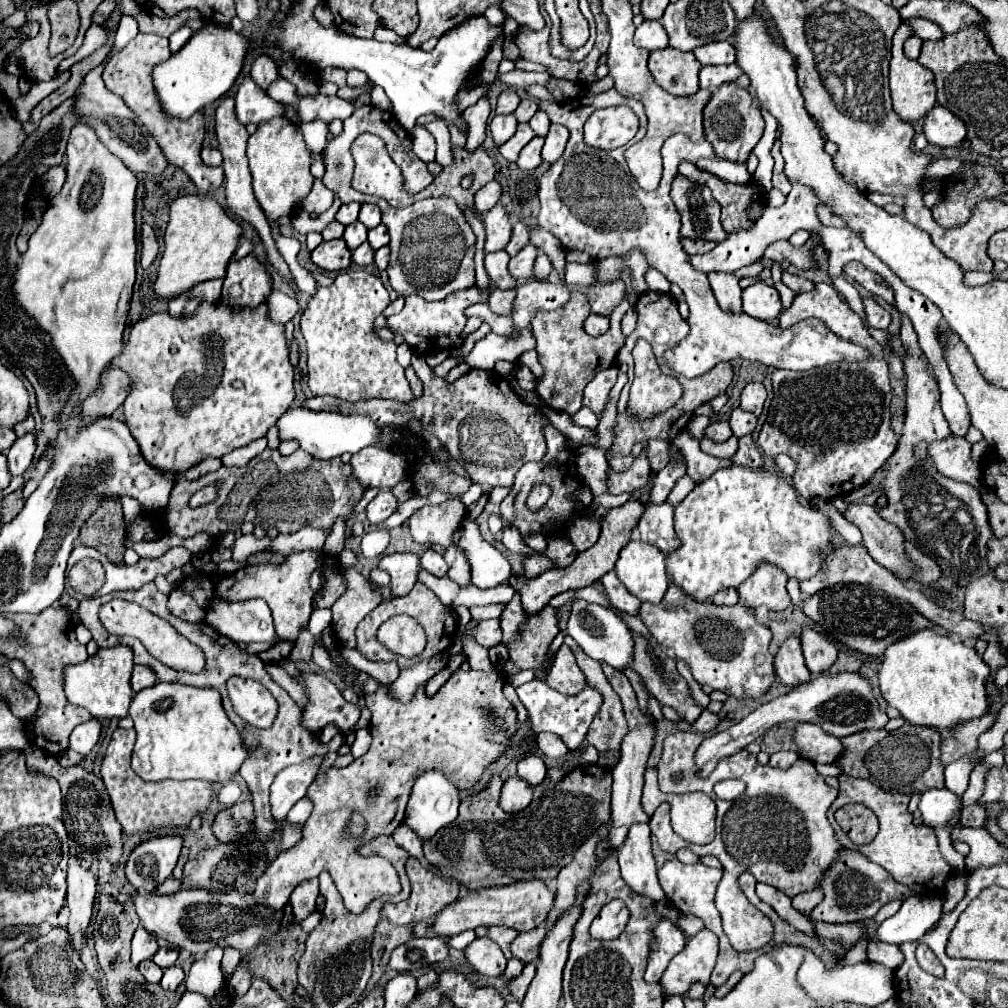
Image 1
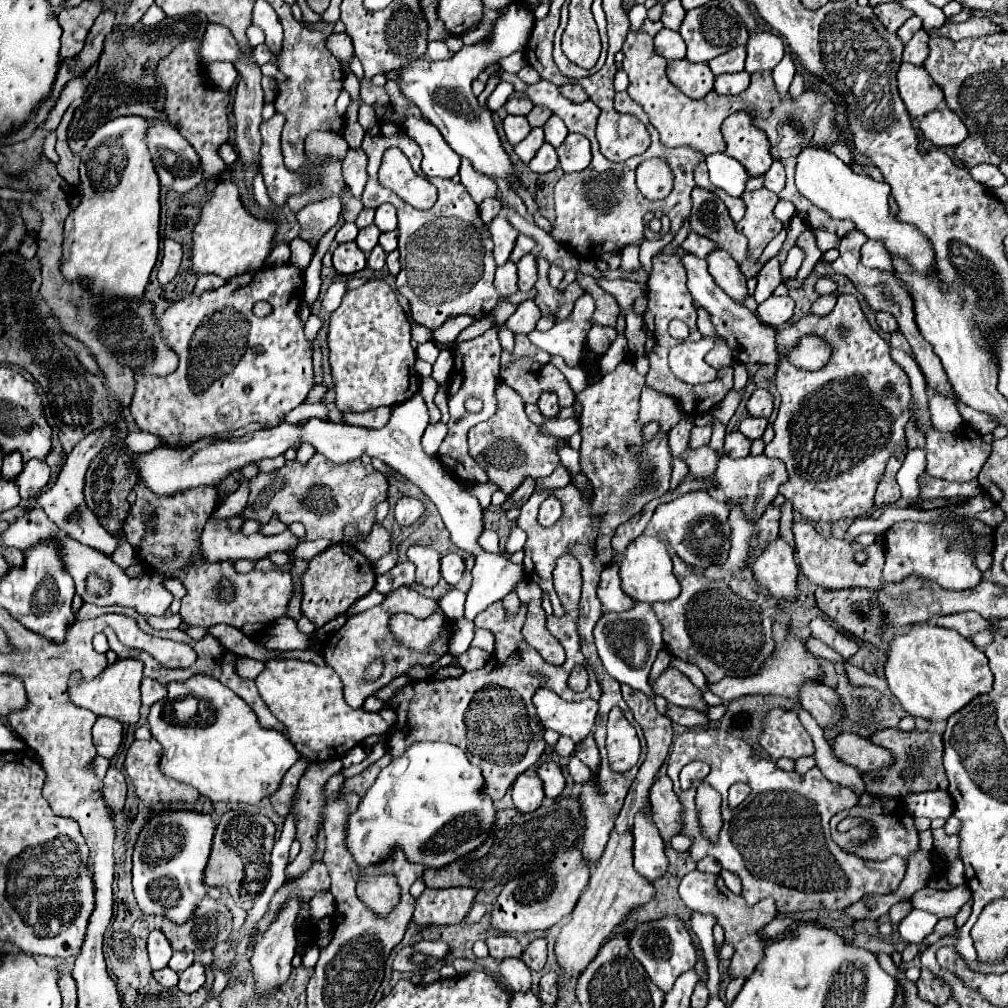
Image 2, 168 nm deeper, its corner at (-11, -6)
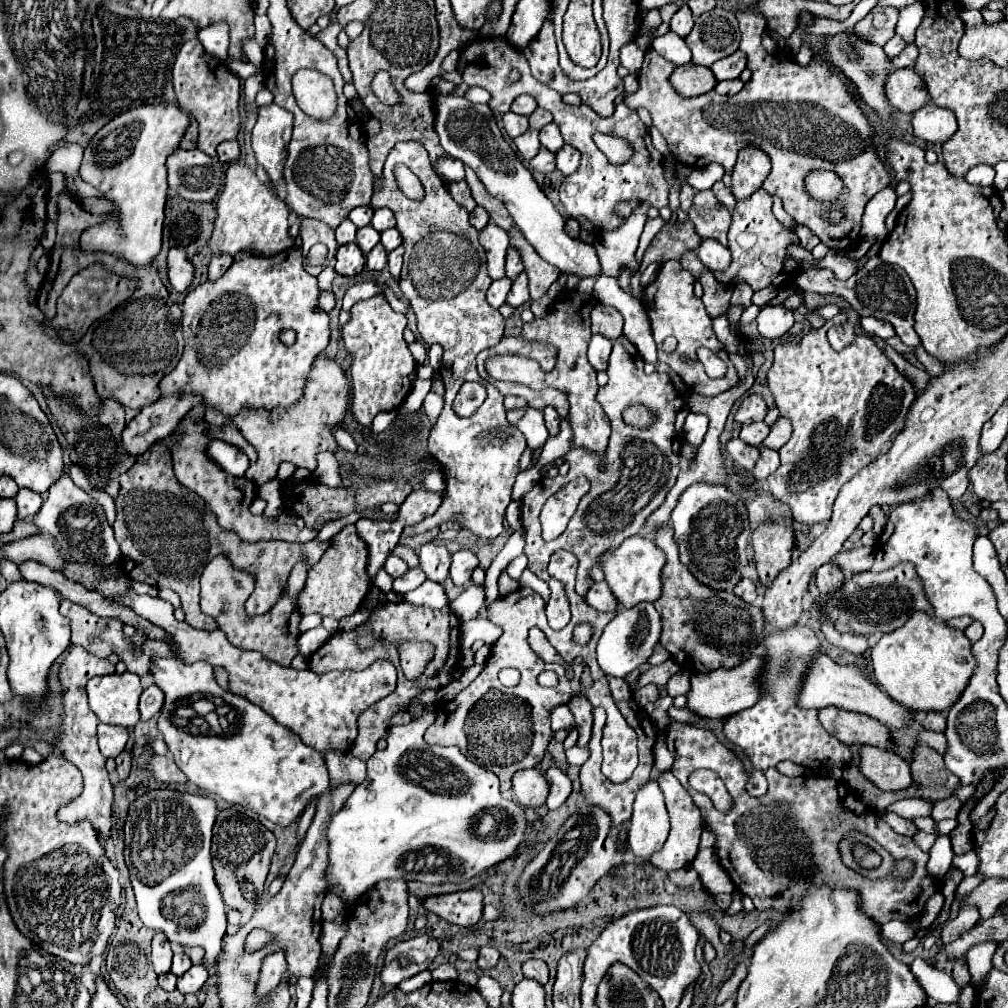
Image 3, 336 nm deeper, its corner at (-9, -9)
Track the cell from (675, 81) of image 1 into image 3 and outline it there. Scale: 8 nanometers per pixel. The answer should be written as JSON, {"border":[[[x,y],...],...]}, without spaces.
{"border":[[[693,63],[675,67],[675,71],[671,73],[669,81],[671,81],[673,89],[675,89],[681,97],[685,97],[685,99],[705,95],[705,93],[709,93],[709,91],[717,85],[717,79],[715,79],[715,75],[711,73],[711,69],[707,69],[707,67],[697,67],[697,65],[693,65]]]}

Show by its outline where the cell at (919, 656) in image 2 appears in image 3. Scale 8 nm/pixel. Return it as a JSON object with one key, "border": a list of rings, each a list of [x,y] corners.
{"border":[[[919,611],[909,617],[905,627],[879,639],[879,643],[871,649],[871,665],[877,683],[893,701],[917,713],[941,713],[957,703],[969,685],[969,679],[975,675],[977,661],[971,651],[971,641],[963,635],[963,631],[937,623],[931,615]]]}

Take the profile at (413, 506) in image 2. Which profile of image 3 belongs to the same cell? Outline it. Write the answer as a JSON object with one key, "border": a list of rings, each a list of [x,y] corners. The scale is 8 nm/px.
{"border":[[[417,489],[413,493],[419,493],[419,495],[409,495],[401,503],[399,513],[397,513],[397,517],[401,517],[405,521],[405,525],[421,523],[429,515],[433,515],[437,511],[437,507],[441,505],[441,501],[443,501],[443,497],[433,495],[431,491],[425,491],[425,489]]]}

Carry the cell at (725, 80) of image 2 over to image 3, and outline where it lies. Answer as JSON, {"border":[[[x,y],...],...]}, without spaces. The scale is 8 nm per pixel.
{"border":[[[741,79],[719,81],[717,87],[715,87],[715,91],[717,91],[719,95],[735,95],[735,93],[739,93],[741,89],[743,89],[743,81],[741,81]]]}

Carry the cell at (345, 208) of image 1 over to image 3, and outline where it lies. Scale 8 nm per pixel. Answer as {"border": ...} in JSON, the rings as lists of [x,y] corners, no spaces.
{"border":[[[369,205],[365,207],[357,207],[349,213],[349,219],[355,223],[355,227],[365,227],[371,223],[371,217],[373,217],[373,209]]]}

